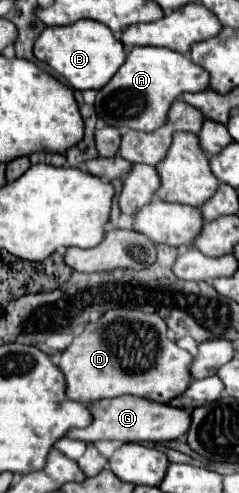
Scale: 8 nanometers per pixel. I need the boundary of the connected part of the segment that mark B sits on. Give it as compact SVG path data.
M86 19L66 27L46 27L36 39L34 55L38 61L50 65L56 73L60 73L72 85L72 89L78 91L102 89L126 59L122 41L116 39L106 25Z

